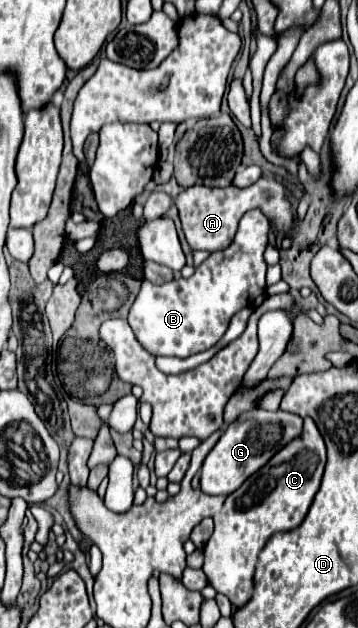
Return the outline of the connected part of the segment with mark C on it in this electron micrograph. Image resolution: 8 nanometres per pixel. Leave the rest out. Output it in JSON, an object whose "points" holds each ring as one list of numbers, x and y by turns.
{"points":[[304,417,300,437,286,443,256,475,250,475,240,489,226,497,224,509,214,515,214,533,204,545,204,573,212,587,226,595,232,605,242,607,254,591,254,567,266,541,278,531,296,529,320,487,326,463,324,439,310,417]]}

